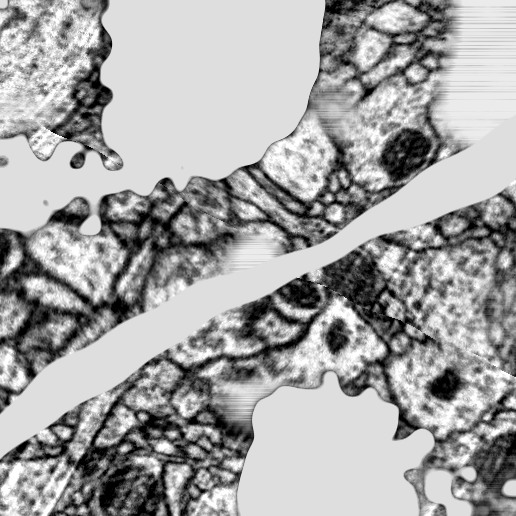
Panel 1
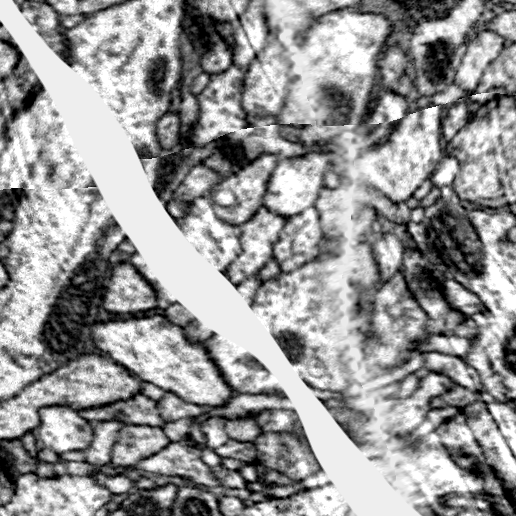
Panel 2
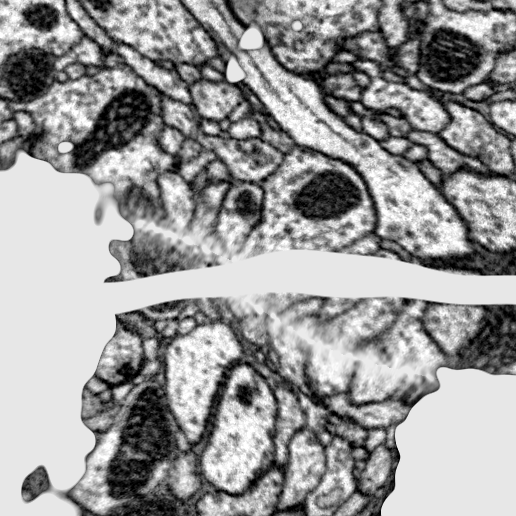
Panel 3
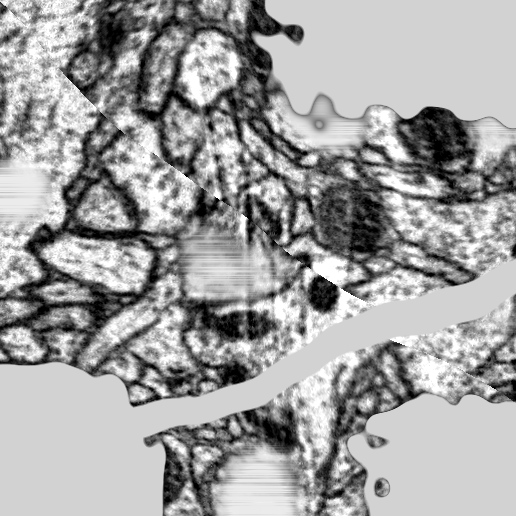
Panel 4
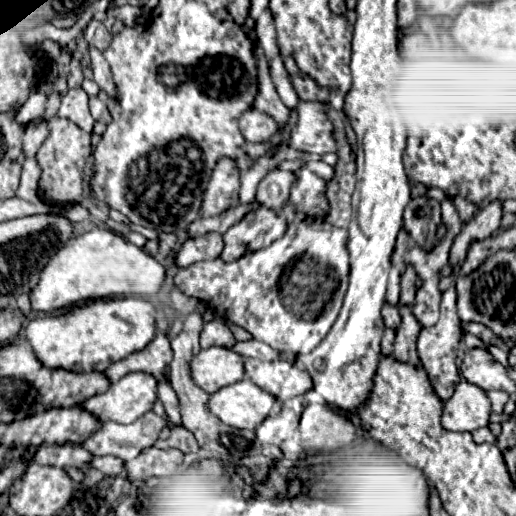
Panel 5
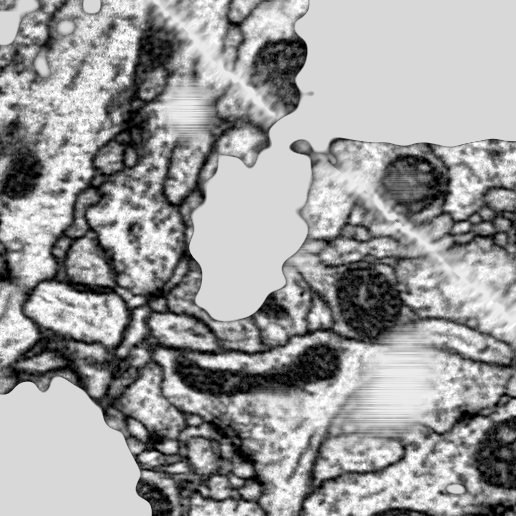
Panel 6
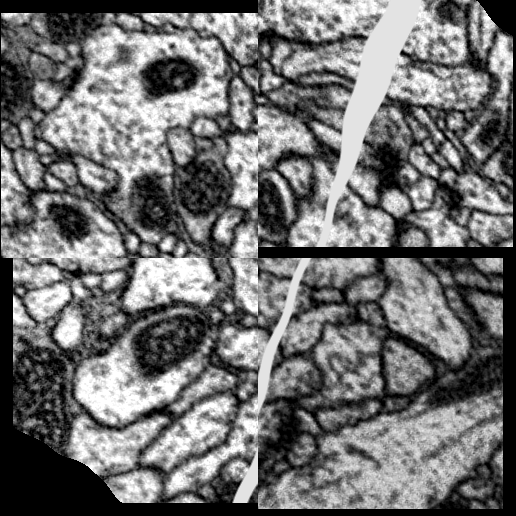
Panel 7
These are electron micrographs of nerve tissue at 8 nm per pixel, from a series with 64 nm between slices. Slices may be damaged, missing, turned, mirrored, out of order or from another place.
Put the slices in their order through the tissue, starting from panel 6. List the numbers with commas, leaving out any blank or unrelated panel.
6, 4, 1, 7, 2, 3, 5

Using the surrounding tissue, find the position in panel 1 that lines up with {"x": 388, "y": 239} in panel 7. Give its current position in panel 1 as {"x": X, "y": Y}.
{"x": 185, "y": 357}

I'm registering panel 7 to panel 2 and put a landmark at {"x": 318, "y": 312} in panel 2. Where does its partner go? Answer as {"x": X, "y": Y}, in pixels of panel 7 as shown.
{"x": 295, "y": 227}

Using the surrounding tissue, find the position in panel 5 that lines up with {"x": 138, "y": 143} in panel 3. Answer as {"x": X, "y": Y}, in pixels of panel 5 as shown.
{"x": 222, "y": 107}

